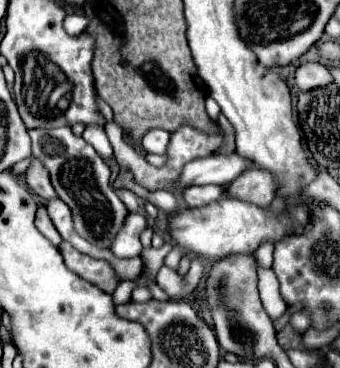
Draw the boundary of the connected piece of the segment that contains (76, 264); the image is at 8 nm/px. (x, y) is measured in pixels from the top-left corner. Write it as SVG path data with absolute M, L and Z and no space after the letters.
M61 242L59 250L65 258L65 264L75 274L79 274L83 280L87 280L87 282L91 282L91 284L95 284L95 286L99 286L101 290L107 290L107 292L113 292L117 288L119 280L115 278L113 268L105 260L95 260L95 258L89 258L85 254L79 254L67 242Z

